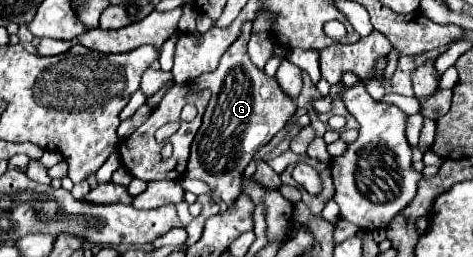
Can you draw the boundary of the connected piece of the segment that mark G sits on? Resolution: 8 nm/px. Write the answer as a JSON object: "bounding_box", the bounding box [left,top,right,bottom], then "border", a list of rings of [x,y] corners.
{"bounding_box":[184,22,296,206],"border":[[[246,22],[234,46],[230,46],[222,56],[218,68],[214,72],[194,78],[188,84],[190,92],[210,88],[212,98],[202,116],[202,126],[192,142],[190,160],[184,176],[206,182],[226,206],[230,206],[240,196],[242,172],[254,158],[258,148],[268,144],[296,112],[296,102],[280,90],[276,78],[266,76],[264,70],[258,70],[250,62],[246,54],[250,30],[252,24]]]}

